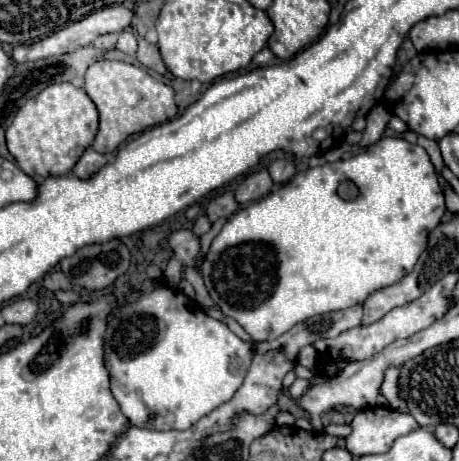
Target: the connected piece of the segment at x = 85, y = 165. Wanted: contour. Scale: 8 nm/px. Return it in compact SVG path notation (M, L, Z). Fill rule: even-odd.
M86 148L84 154L80 156L80 160L76 162L76 166L72 168L72 174L76 174L78 178L88 178L92 176L96 170L100 170L108 160L104 158L104 154L98 154L92 148Z

